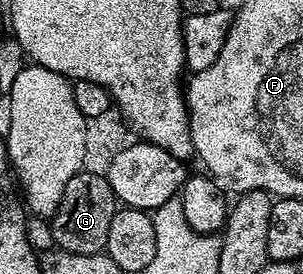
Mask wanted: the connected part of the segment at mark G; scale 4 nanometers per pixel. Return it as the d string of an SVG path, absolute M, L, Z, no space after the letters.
M82 170L67 182L67 190L63 190L63 202L59 202L59 210L51 217L53 224L53 240L58 249L71 254L95 254L96 252L105 252L107 246L107 234L111 230L111 218L115 218L119 207L117 196L111 190L109 179L100 171L89 172Z

